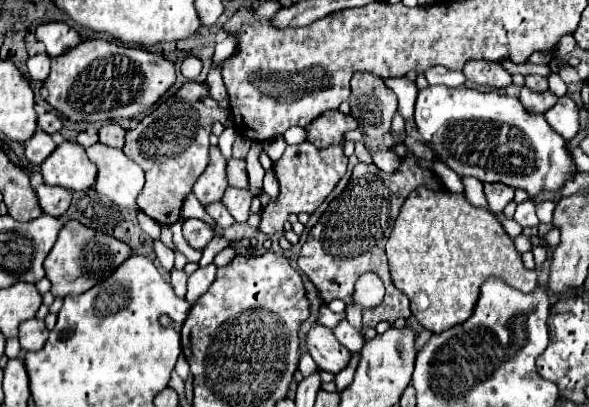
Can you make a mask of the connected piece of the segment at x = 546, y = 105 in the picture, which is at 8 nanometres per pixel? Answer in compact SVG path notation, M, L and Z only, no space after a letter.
M523 86L519 100L521 100L521 104L525 106L527 112L543 114L543 112L547 112L555 104L557 96L551 90L547 90L547 92L531 92L527 86Z

